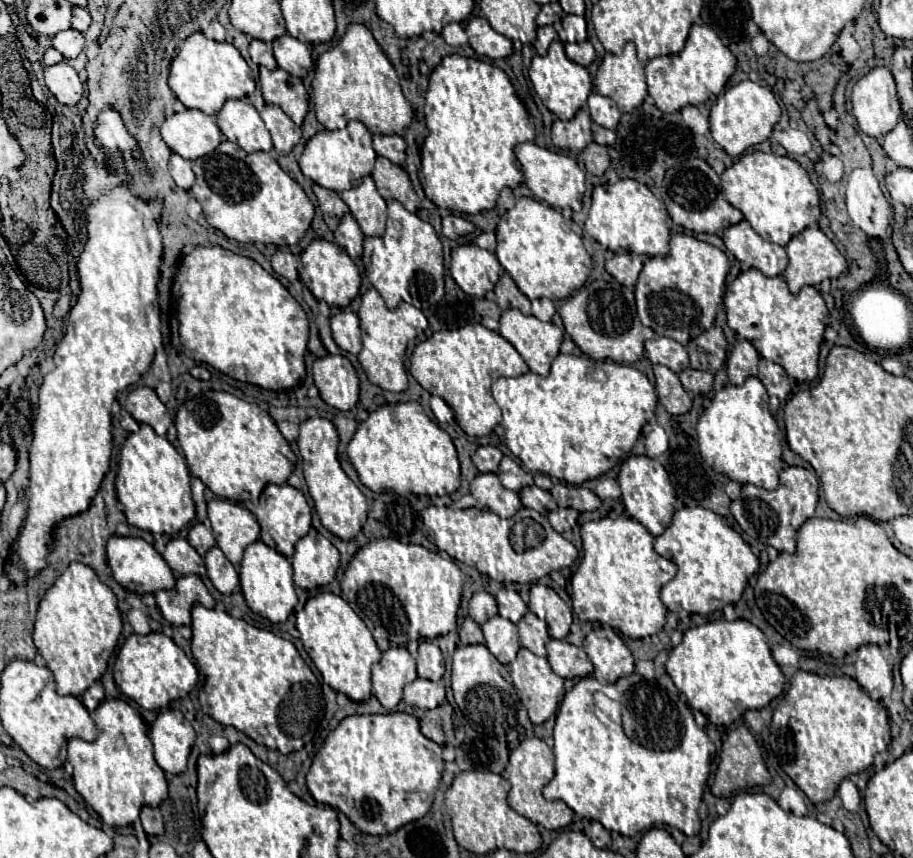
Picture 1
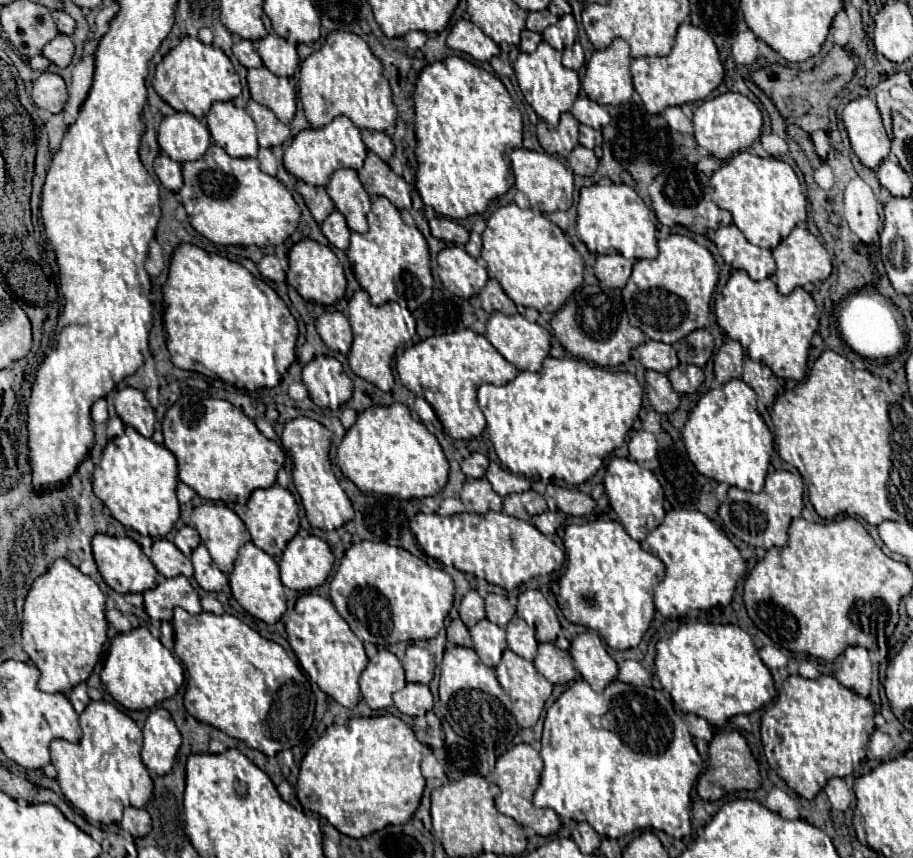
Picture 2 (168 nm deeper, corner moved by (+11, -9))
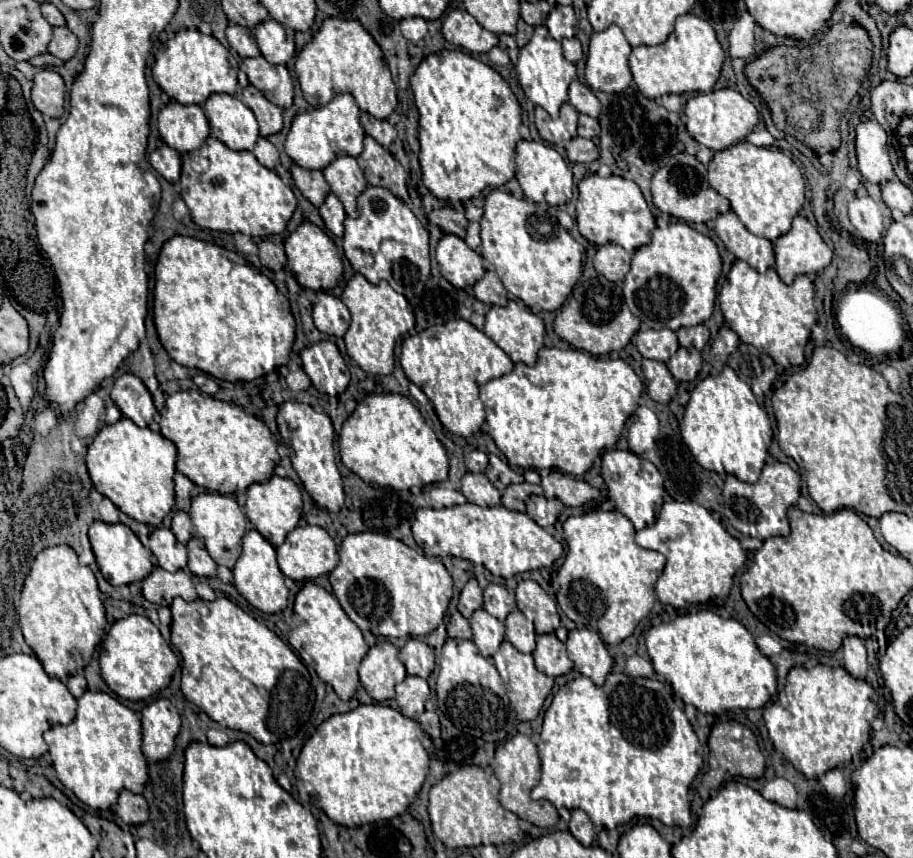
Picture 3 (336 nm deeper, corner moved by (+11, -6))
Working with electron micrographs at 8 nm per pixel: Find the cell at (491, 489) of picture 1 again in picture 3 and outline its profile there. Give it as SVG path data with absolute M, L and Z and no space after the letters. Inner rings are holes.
M468 472L462 478L462 494L468 502L478 506L498 506L500 504L500 492L490 484L486 474L474 474Z

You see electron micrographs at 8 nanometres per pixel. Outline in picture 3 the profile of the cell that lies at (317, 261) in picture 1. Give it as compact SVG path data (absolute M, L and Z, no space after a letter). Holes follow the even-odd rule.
M302 222L286 240L286 256L288 256L288 268L292 270L294 278L300 286L316 290L316 292L330 292L342 282L342 258L334 246L334 242L314 224Z

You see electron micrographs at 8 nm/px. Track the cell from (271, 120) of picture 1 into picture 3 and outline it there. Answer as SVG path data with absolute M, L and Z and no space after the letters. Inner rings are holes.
M246 86L242 92L242 102L254 112L258 124L260 124L260 136L270 136L282 130L282 110L268 102L260 90L254 86Z

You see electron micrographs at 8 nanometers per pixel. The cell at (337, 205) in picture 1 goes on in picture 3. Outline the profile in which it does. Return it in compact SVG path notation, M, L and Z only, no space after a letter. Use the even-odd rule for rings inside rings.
M292 166L292 178L298 190L306 200L310 200L316 208L324 202L324 198L330 194L330 186L326 184L324 176L320 170L304 170L300 166Z

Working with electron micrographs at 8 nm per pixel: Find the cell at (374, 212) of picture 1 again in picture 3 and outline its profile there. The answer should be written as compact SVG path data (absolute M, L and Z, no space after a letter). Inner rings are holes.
M340 156L324 170L324 178L330 184L332 194L338 196L338 200L344 204L344 210L348 216L358 216L358 196L366 188L364 174L352 156Z

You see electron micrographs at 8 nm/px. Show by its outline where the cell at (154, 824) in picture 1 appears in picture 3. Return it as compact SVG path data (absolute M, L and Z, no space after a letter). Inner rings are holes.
M128 790L120 792L118 798L118 806L116 806L116 814L122 818L122 822L130 824L130 826L140 826L148 820L150 812L148 812L148 804L144 800L144 796L140 794L132 794Z

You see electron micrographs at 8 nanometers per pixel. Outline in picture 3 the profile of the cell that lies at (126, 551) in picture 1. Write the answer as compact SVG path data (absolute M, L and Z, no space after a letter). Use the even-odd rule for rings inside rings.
M94 522L90 526L90 544L98 562L100 572L104 574L104 578L110 584L132 584L132 582L140 582L144 580L152 568L152 554L150 550L146 550L142 546L142 542L138 540L138 536L124 524L106 524L106 522Z

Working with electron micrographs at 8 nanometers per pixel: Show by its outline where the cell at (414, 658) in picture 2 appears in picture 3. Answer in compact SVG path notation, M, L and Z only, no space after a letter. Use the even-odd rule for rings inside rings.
M408 640L406 646L400 650L400 660L404 662L410 676L428 678L434 670L434 652L422 640Z

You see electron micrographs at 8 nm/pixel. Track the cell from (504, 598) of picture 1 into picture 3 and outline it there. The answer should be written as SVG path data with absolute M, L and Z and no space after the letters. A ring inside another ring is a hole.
M488 584L484 588L484 610L504 622L506 616L516 610L516 600L504 586Z

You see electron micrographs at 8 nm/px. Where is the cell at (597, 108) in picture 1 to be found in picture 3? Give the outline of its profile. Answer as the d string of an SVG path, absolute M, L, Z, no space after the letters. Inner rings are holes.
M574 80L574 82L570 84L568 96L570 96L570 104L572 104L578 112L588 114L588 116L592 116L592 118L598 118L598 116L600 116L602 104L598 102L598 98L594 96L594 92L592 92L588 86L584 86L584 84L580 84L578 80Z

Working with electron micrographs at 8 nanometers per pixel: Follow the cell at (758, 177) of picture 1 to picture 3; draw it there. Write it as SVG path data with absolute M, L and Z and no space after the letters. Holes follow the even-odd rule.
M746 140L716 152L708 164L710 186L728 198L732 212L756 236L776 240L790 230L792 218L804 204L804 180L798 166L780 150L758 148Z

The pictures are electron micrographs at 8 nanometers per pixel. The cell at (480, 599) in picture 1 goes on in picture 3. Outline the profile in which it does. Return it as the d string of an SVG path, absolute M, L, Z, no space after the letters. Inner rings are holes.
M470 580L460 594L460 602L458 602L458 612L464 618L472 618L474 610L482 608L482 588L478 586L476 580Z

